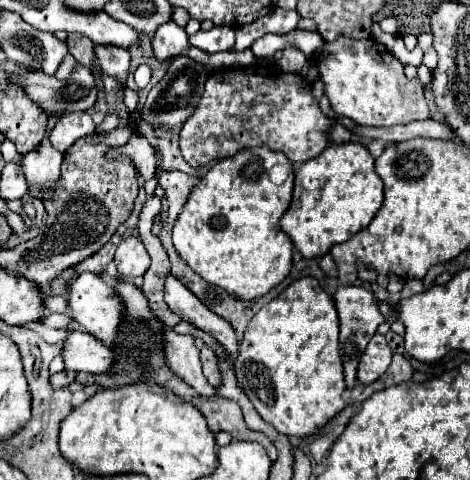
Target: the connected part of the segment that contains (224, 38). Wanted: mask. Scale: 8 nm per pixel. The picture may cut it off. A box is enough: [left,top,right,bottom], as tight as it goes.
[189,27,235,53]

